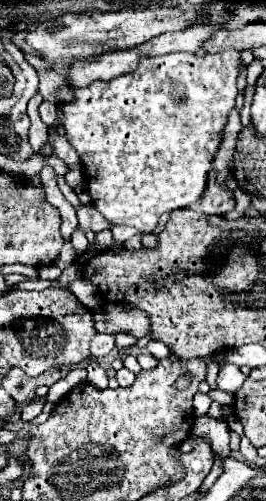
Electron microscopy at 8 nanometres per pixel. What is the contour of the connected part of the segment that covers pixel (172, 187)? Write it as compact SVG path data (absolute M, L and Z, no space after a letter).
M224 50L224 52L218 52L218 54L210 54L210 56L172 52L172 54L166 54L166 56L158 56L156 60L140 60L136 72L130 72L128 76L120 76L118 80L98 80L98 82L90 84L88 88L74 90L78 100L70 102L70 104L62 104L58 108L58 118L62 120L62 126L66 130L66 138L76 148L76 152L80 156L80 162L84 166L82 168L84 186L90 190L94 206L112 224L126 224L126 226L134 226L136 230L142 230L142 232L152 232L162 214L184 208L184 206L188 206L190 202L198 200L204 194L204 190L206 190L206 172L210 170L214 154L218 152L218 146L222 142L222 128L226 126L228 114L234 108L234 98L238 94L238 88L236 88L238 70L240 70L240 52L238 50Z

